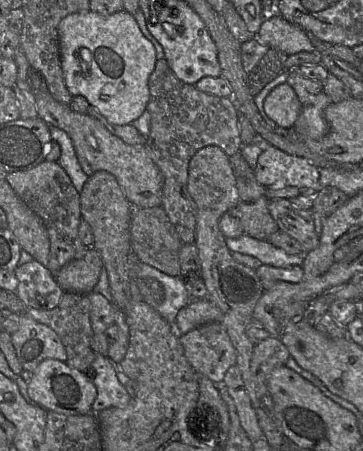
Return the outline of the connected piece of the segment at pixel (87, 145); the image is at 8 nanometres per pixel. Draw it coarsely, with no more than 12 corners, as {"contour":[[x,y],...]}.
{"contour":[[35,95],[38,118],[68,134],[88,177],[111,173],[134,209],[162,206],[163,176],[88,113]]}

